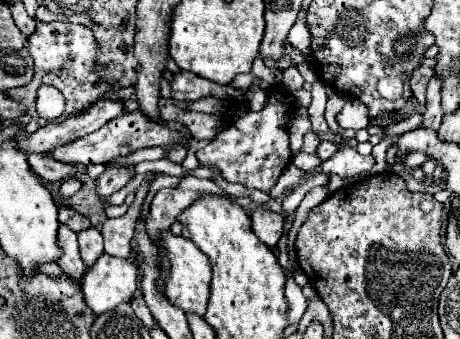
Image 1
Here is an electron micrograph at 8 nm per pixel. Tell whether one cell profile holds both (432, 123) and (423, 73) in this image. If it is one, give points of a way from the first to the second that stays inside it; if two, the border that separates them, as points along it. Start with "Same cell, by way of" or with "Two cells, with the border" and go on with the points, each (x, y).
Two cells, with the border (425, 106), (426, 89), (428, 83), (430, 82), (430, 79), (435, 74)

